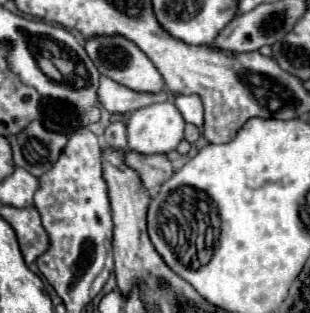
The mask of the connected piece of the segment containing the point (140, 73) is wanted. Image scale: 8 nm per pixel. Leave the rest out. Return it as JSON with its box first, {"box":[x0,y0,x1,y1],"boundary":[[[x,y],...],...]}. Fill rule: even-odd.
{"box":[84,36,166,94],"boundary":[[[104,36],[104,38],[90,38],[88,42],[84,42],[84,48],[86,48],[88,56],[92,58],[92,62],[96,64],[98,72],[112,78],[114,82],[118,82],[134,92],[146,92],[146,94],[160,94],[166,90],[166,82],[164,82],[162,74],[134,42],[128,42],[122,36]]]}

